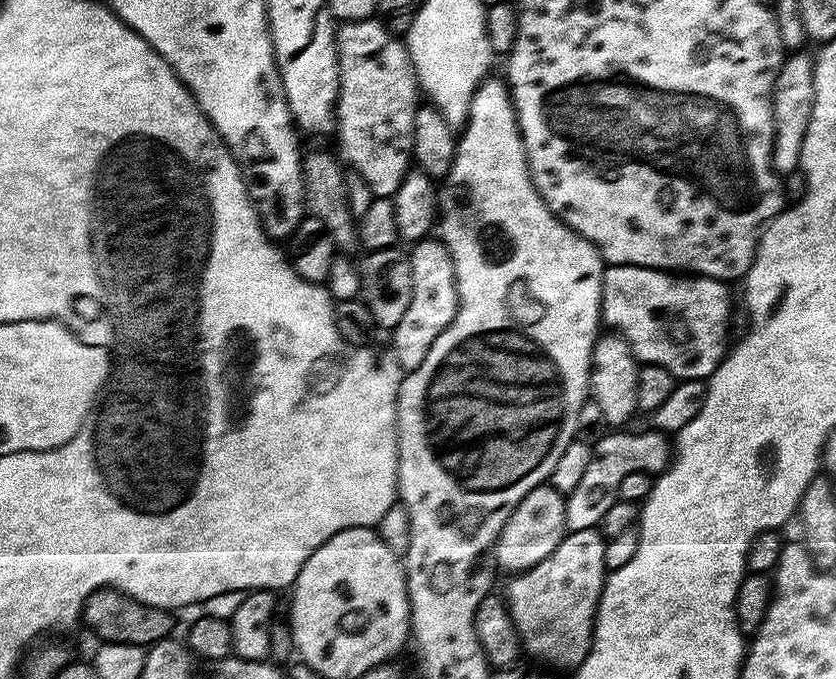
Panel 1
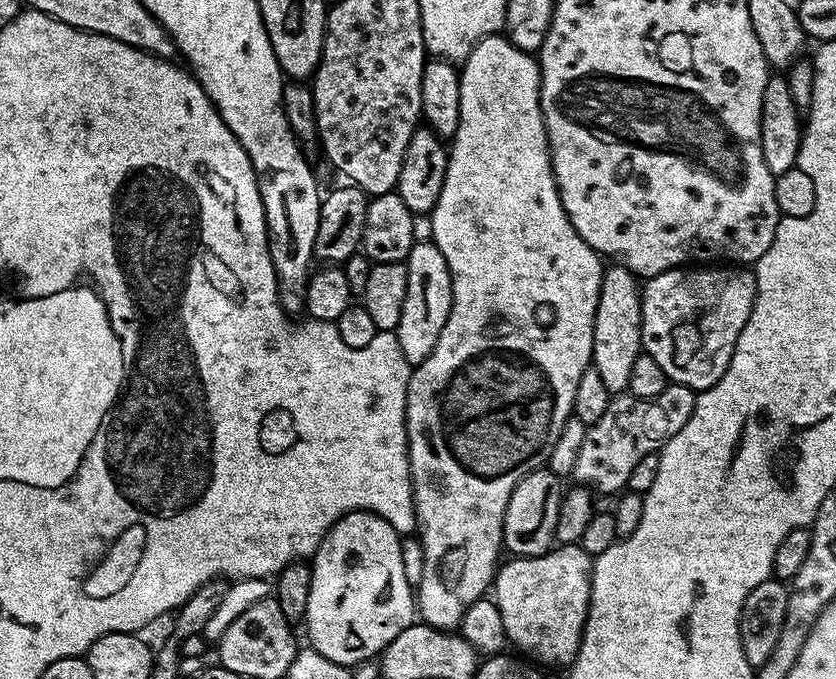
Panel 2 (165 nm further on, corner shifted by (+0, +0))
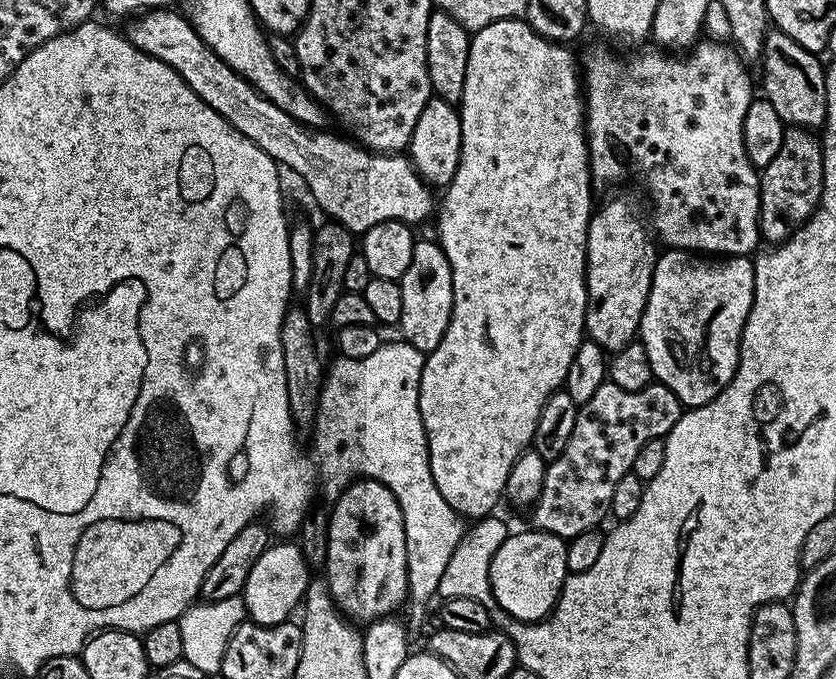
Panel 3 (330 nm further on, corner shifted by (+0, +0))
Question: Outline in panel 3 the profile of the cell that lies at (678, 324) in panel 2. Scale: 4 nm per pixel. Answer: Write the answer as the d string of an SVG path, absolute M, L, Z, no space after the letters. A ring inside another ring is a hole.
M664 250L657 255L638 340L650 358L653 377L666 385L685 409L710 402L734 378L740 364L740 339L752 309L755 269L755 263L746 256L717 258L687 250Z

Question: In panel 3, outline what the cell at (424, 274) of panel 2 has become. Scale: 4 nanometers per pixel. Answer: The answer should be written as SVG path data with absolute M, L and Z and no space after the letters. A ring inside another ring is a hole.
M420 238L415 241L410 266L400 276L399 282L402 290L402 318L398 325L399 331L404 331L401 332L403 339L407 340L410 346L425 354L433 352L438 342L442 342L442 334L446 334L454 298L450 262L435 239Z

